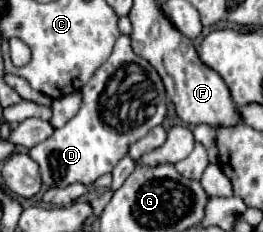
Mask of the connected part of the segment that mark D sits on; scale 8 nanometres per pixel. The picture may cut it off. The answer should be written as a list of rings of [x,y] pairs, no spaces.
[[[124,34],[116,40],[110,58],[96,70],[96,74],[90,78],[90,82],[82,88],[82,94],[84,94],[84,100],[82,100],[80,112],[72,120],[68,120],[62,128],[56,128],[50,138],[46,138],[38,146],[30,148],[30,152],[28,152],[30,158],[38,162],[40,174],[42,174],[42,180],[46,186],[64,188],[74,182],[82,182],[86,186],[94,184],[96,178],[112,172],[112,168],[118,164],[118,160],[122,156],[126,156],[126,152],[128,152],[130,144],[134,144],[134,140],[140,140],[152,128],[160,126],[166,116],[166,90],[164,90],[160,74],[152,68],[152,64],[148,60],[134,54],[134,50],[130,46],[130,36],[124,36]]]

